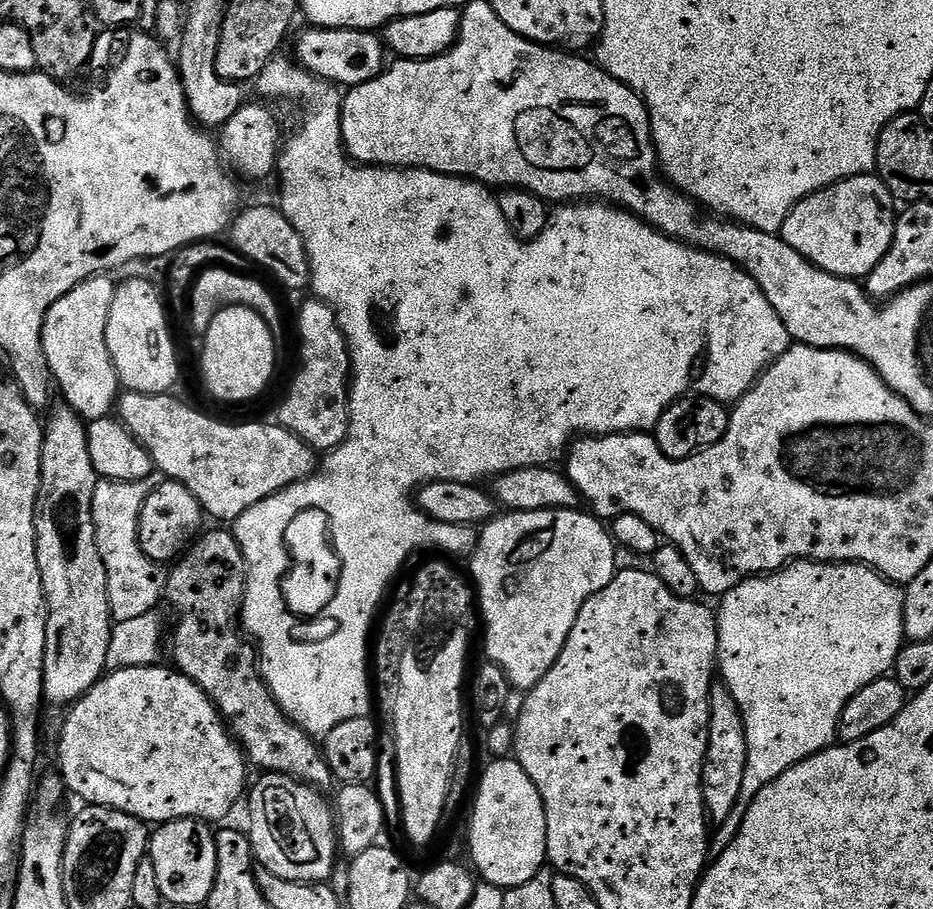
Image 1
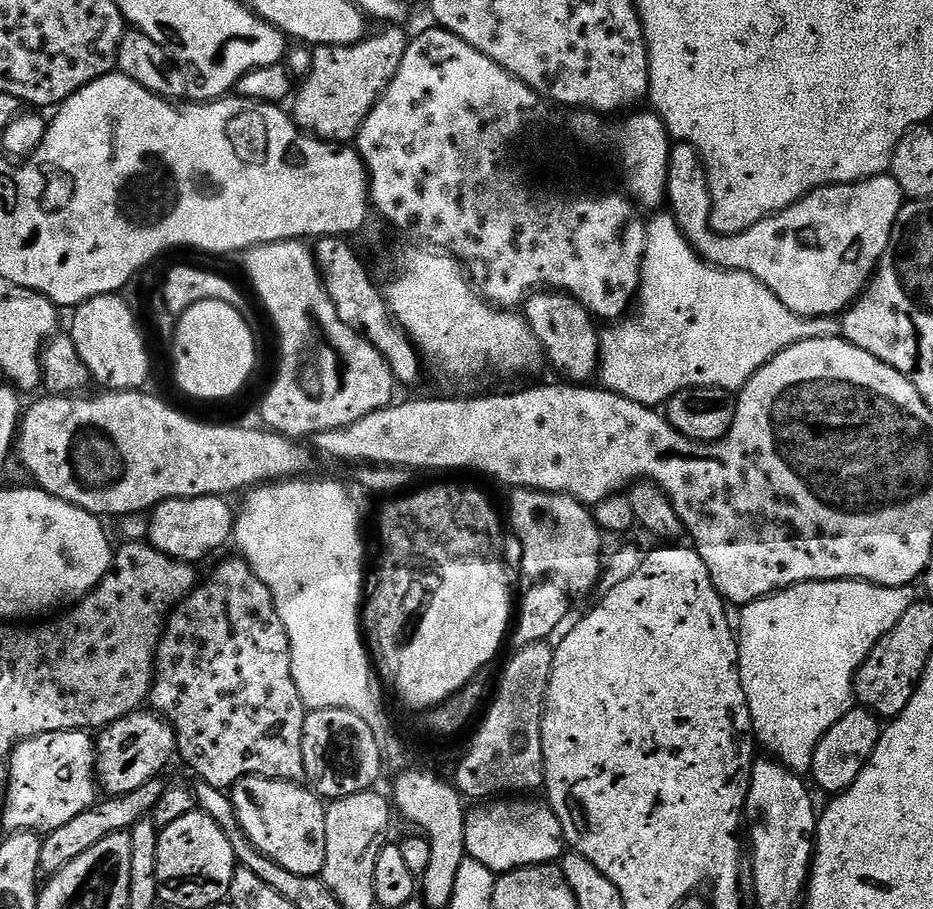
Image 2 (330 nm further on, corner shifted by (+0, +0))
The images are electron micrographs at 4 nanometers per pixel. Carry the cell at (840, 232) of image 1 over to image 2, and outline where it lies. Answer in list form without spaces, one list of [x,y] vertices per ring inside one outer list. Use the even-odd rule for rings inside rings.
[[[673,143],[672,152],[668,155],[666,204],[672,207],[669,208],[670,215],[676,219],[689,246],[708,264],[758,278],[758,282],[765,284],[778,298],[778,302],[786,306],[786,310],[799,316],[835,317],[843,313],[868,287],[868,281],[884,256],[894,222],[905,203],[904,192],[891,174],[870,176],[867,180],[856,180],[852,184],[830,184],[827,188],[815,188],[786,210],[759,220],[744,232],[721,234],[712,231],[710,227],[710,189],[694,146]]]

